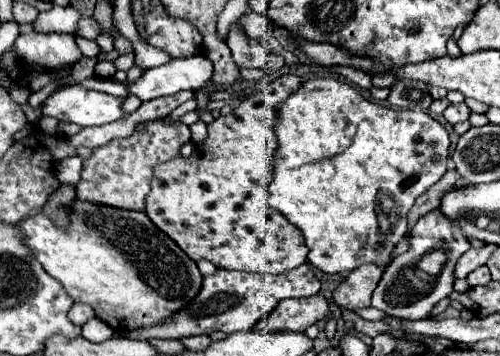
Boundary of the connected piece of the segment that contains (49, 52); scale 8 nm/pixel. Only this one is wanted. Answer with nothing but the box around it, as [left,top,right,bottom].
[16,34,82,68]

